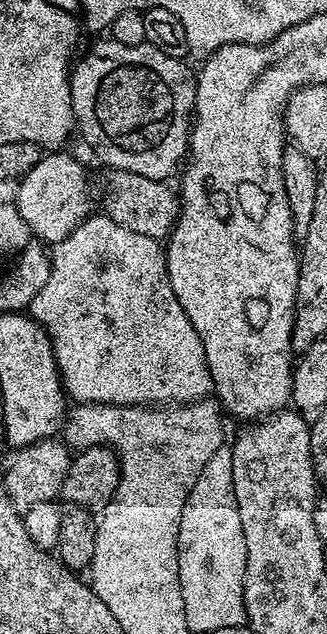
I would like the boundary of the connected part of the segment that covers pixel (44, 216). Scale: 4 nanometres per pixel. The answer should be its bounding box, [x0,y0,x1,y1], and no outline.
[17,152,92,244]

